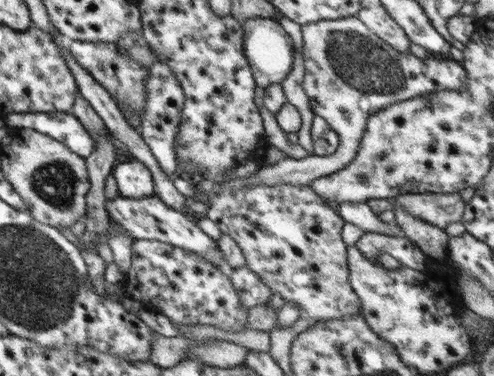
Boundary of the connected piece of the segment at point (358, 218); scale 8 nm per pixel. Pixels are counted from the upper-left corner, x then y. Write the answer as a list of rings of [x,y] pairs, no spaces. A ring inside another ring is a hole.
[[[365,202],[341,203],[335,205],[338,214],[346,221],[365,232],[373,232],[387,235],[403,235],[403,229],[396,222],[383,222],[378,215]]]

